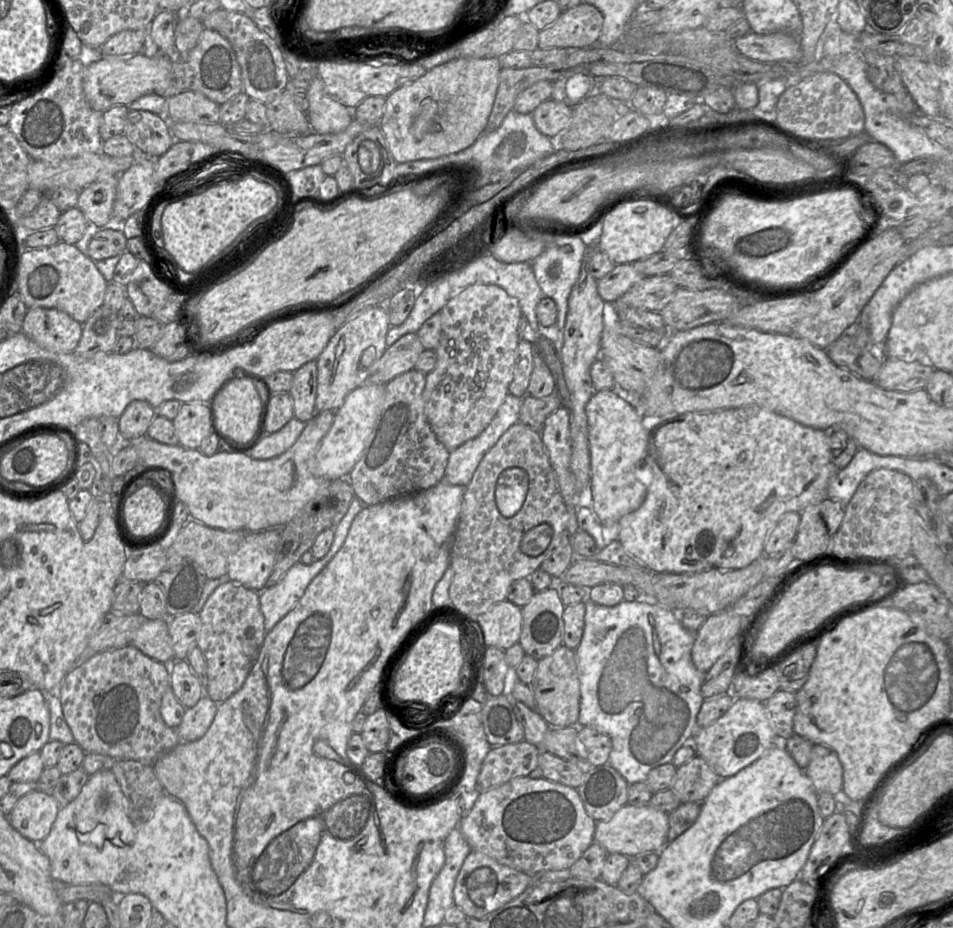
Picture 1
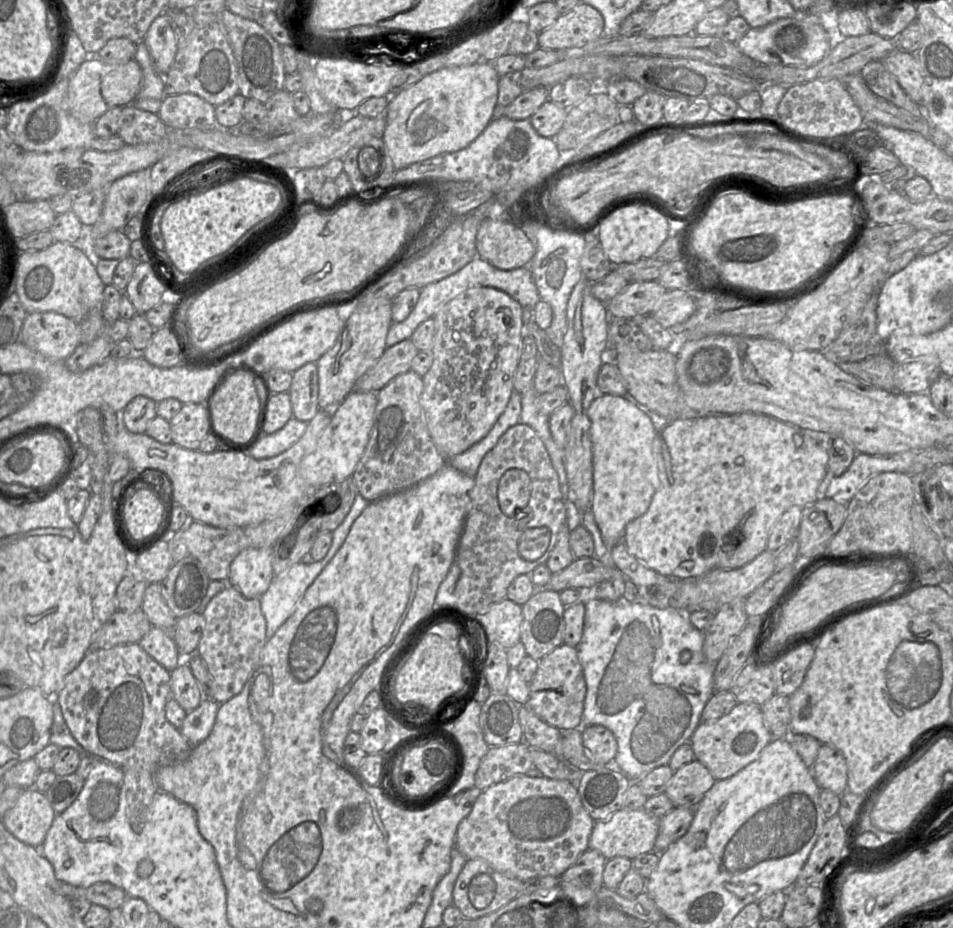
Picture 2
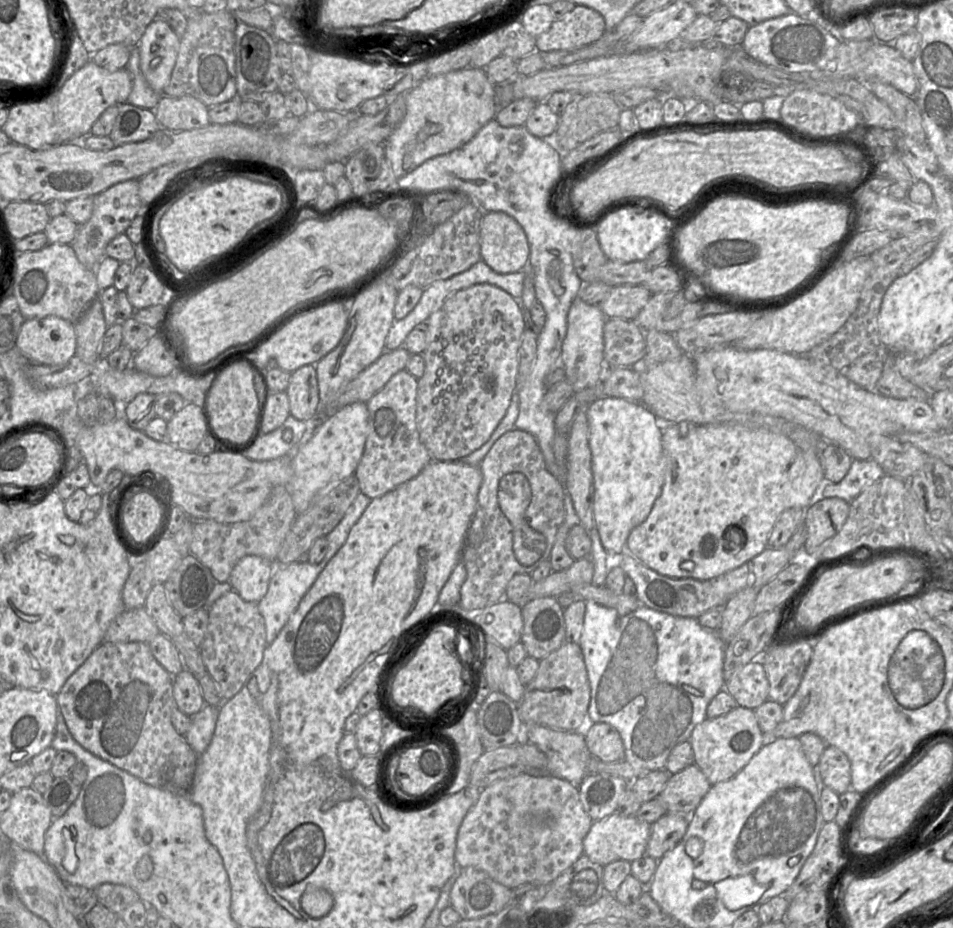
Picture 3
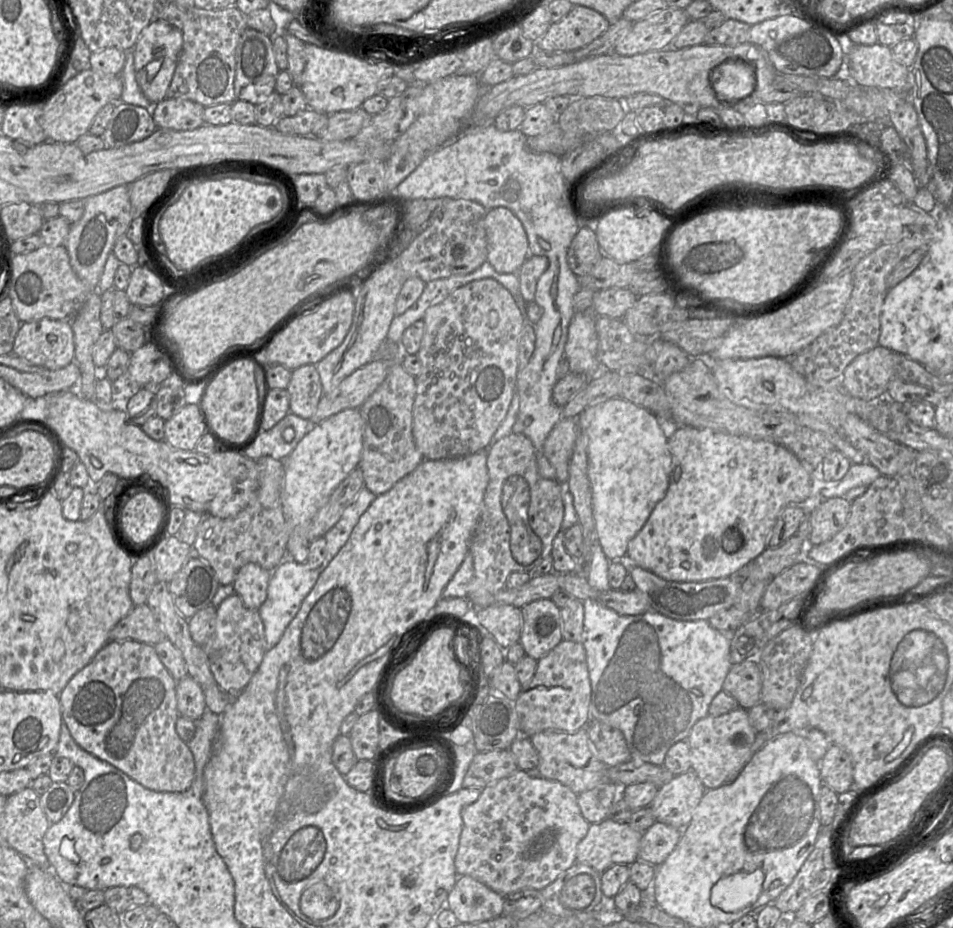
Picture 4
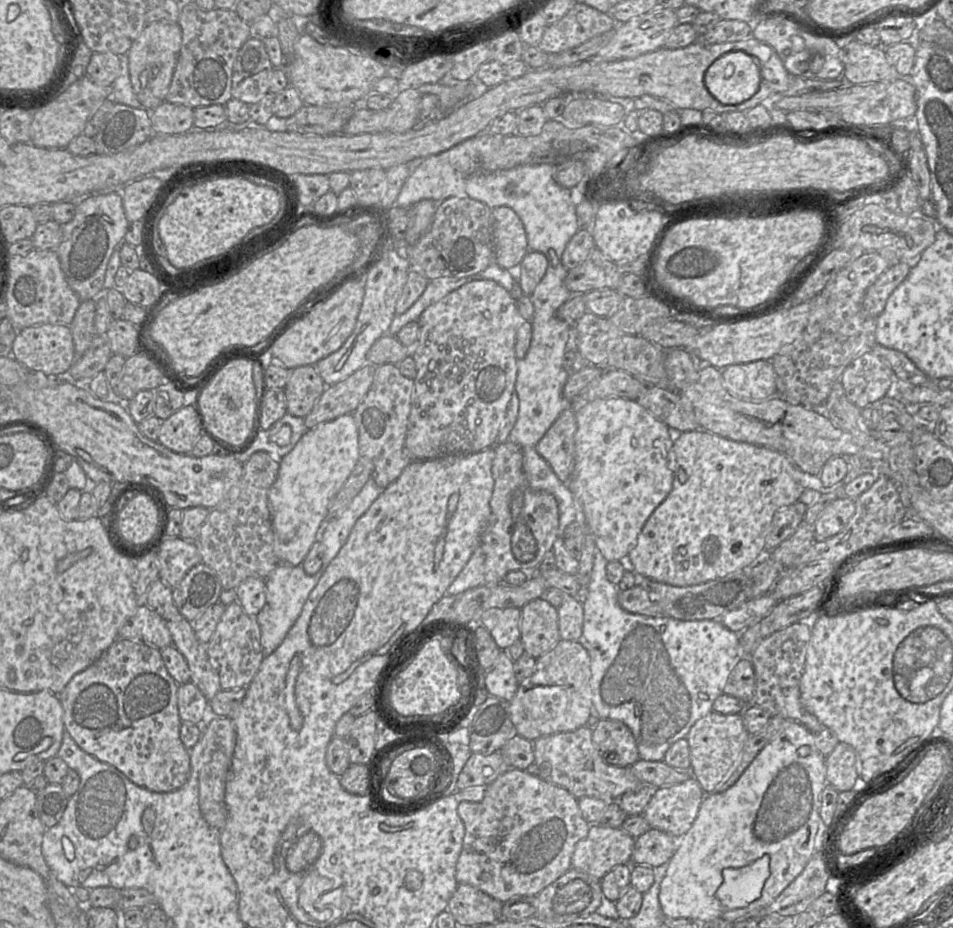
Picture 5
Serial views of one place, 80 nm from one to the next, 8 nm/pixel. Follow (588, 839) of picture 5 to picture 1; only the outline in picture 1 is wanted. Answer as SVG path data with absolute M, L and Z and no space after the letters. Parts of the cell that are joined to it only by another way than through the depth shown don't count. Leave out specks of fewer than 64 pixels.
M625 804L609 820L597 821L594 842L600 844L608 854L622 854L630 859L640 854L660 852L667 844L669 813L650 804Z

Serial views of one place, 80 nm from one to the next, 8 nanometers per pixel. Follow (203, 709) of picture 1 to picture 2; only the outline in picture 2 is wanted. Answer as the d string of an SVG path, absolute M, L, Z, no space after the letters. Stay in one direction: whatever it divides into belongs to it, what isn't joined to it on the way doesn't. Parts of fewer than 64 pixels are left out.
M204 698L196 709L187 712L180 733L192 746L202 743L210 735L218 709L217 702Z

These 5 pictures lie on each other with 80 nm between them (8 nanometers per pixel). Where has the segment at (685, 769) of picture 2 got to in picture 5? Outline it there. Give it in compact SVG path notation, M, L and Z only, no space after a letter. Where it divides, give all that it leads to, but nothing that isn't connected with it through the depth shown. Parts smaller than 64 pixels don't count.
M694 777L681 783L662 786L654 790L642 815L652 828L674 838L682 838L697 817L705 795Z

